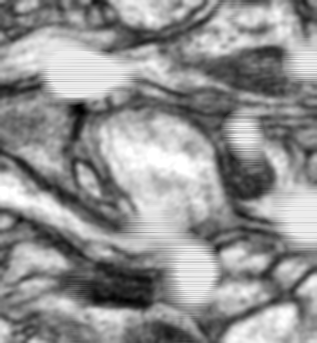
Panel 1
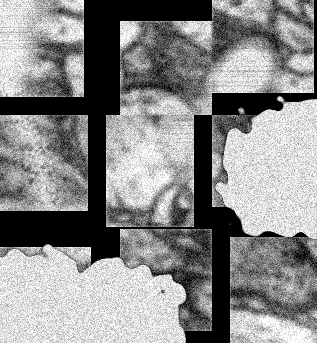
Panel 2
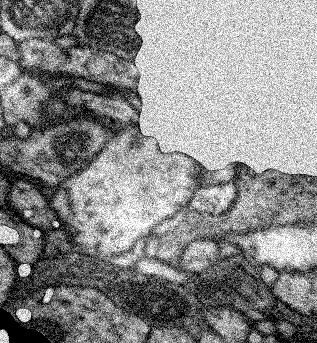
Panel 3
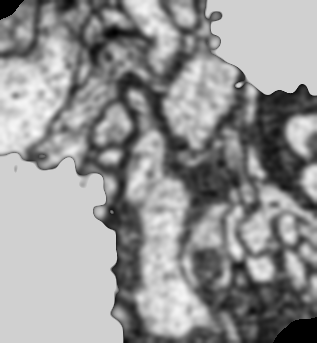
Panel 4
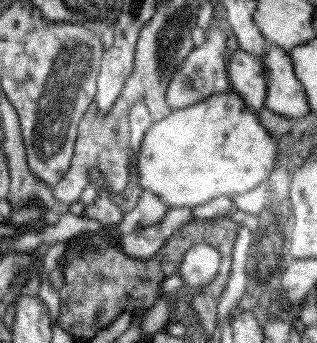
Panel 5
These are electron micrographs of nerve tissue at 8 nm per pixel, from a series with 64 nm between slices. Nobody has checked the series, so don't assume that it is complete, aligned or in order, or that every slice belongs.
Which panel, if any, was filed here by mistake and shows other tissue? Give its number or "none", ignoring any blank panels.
4

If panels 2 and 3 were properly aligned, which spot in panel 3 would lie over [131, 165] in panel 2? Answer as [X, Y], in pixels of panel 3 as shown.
[169, 172]

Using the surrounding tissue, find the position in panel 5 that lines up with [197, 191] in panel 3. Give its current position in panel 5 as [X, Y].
[155, 213]

